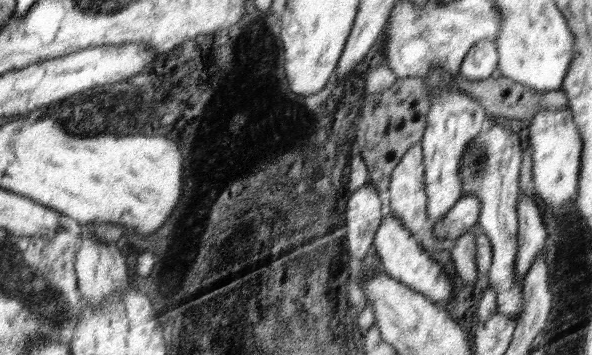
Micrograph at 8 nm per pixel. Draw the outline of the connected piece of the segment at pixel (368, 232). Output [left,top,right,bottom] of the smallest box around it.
[347,182,385,263]

